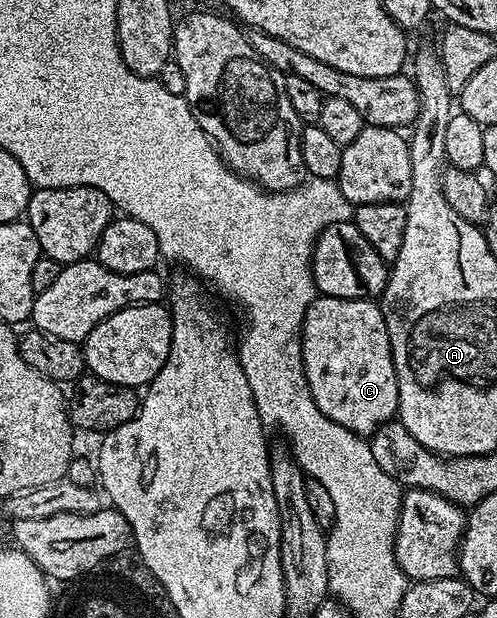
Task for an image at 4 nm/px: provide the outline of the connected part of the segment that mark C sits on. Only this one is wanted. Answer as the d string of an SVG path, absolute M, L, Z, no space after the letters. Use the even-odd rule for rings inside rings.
M314 296L301 324L301 362L319 411L323 411L327 419L339 423L339 427L347 427L358 435L371 435L379 426L397 417L399 383L380 304L369 299Z

